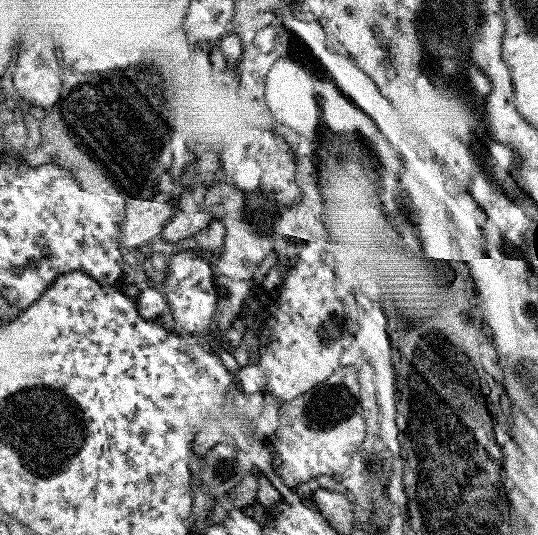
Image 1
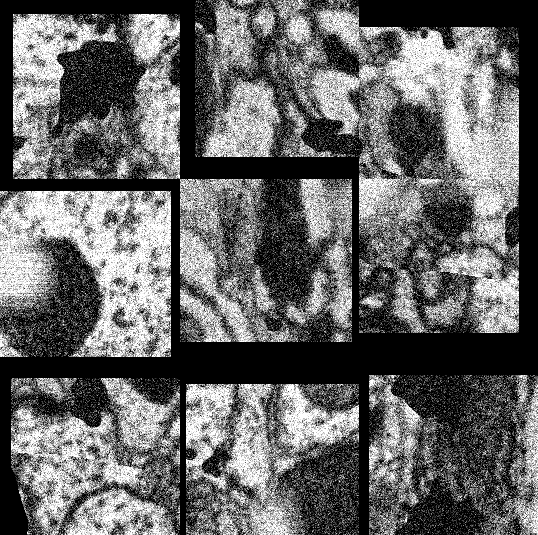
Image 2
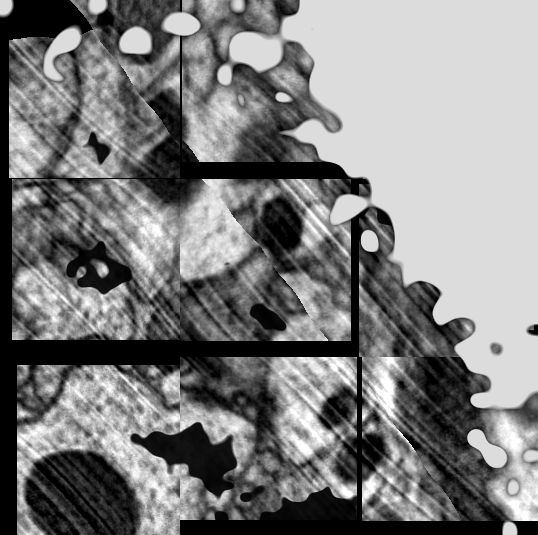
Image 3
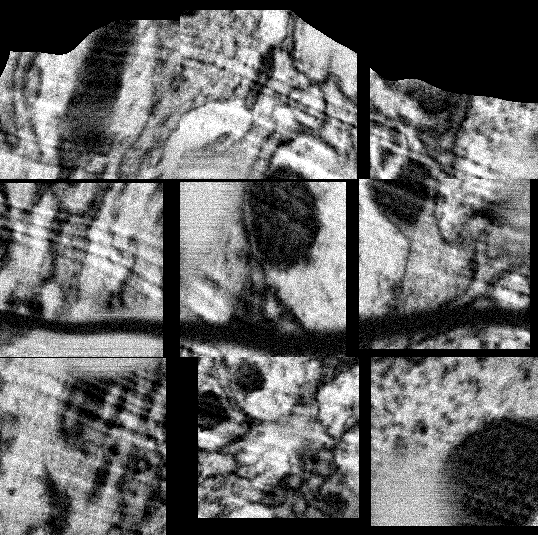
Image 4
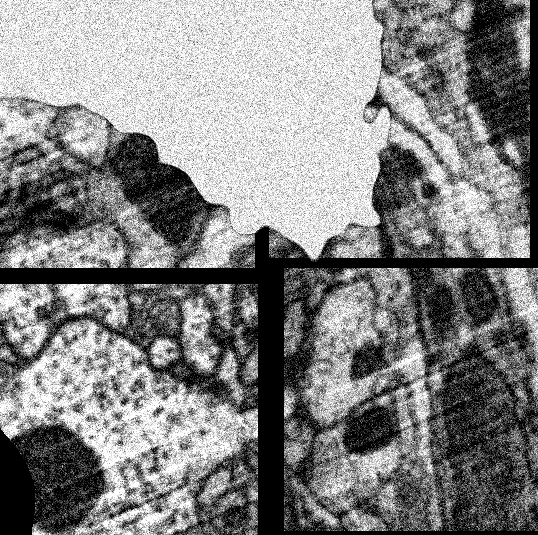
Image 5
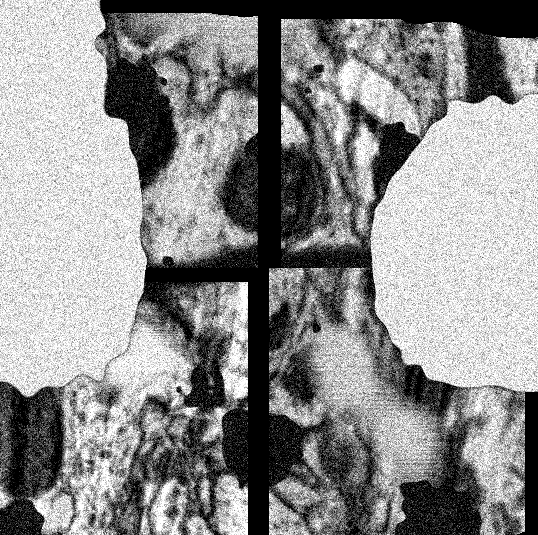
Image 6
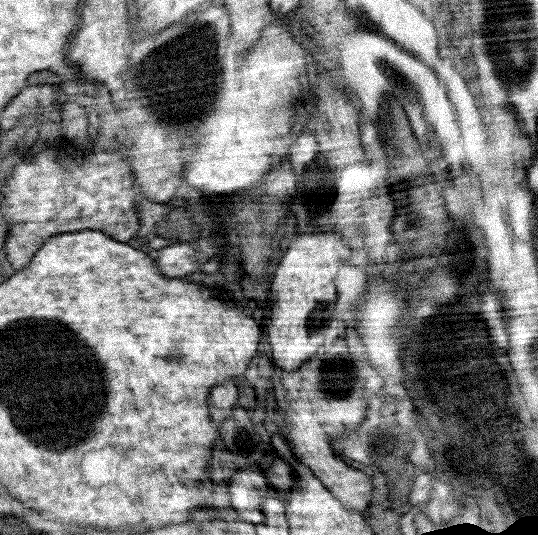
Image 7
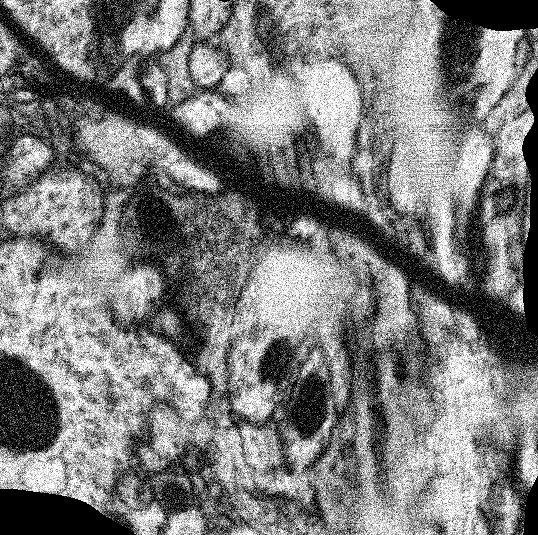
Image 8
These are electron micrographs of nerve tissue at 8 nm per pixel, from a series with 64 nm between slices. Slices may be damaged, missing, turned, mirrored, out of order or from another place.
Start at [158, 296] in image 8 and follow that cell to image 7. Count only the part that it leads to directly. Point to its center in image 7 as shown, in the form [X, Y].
[186, 258]

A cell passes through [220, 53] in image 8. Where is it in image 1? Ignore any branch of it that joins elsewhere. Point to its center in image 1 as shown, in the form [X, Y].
[231, 45]

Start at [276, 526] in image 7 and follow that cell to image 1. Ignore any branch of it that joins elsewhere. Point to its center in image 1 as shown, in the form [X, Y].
[246, 532]

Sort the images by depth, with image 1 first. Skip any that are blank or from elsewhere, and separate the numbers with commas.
1, 5, 2, 7, 3, 6, 4, 8

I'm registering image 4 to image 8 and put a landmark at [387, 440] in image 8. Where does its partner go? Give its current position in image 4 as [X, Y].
[101, 444]

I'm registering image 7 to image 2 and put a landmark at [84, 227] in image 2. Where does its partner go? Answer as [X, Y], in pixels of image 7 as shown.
[74, 312]

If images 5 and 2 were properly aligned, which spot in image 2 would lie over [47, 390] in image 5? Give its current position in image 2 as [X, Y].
[53, 201]

